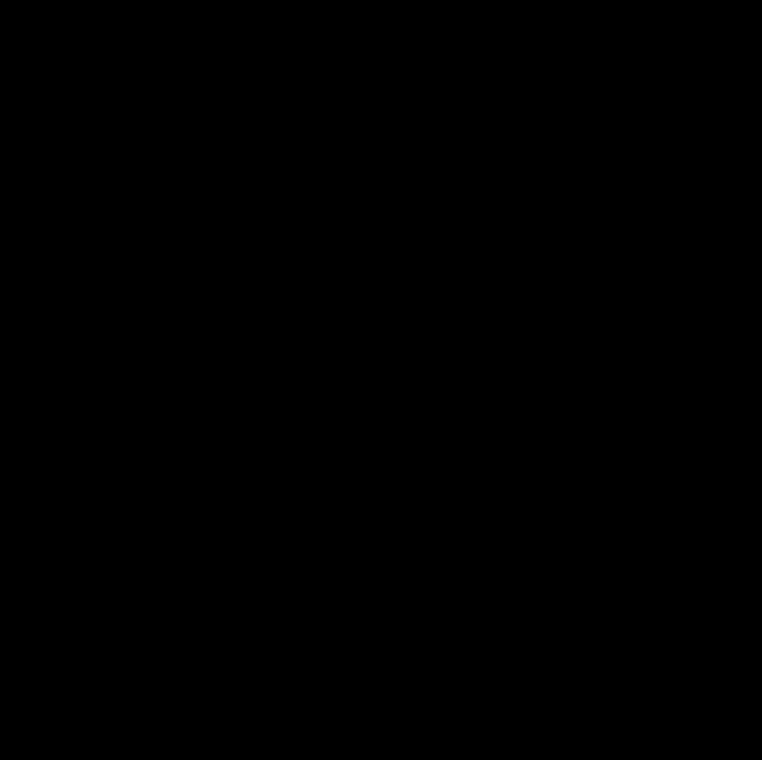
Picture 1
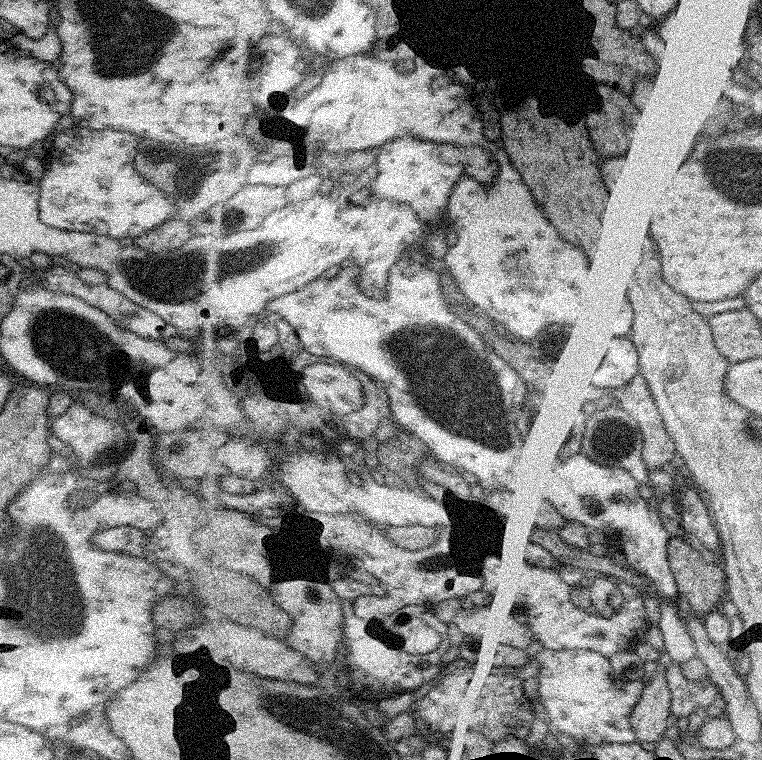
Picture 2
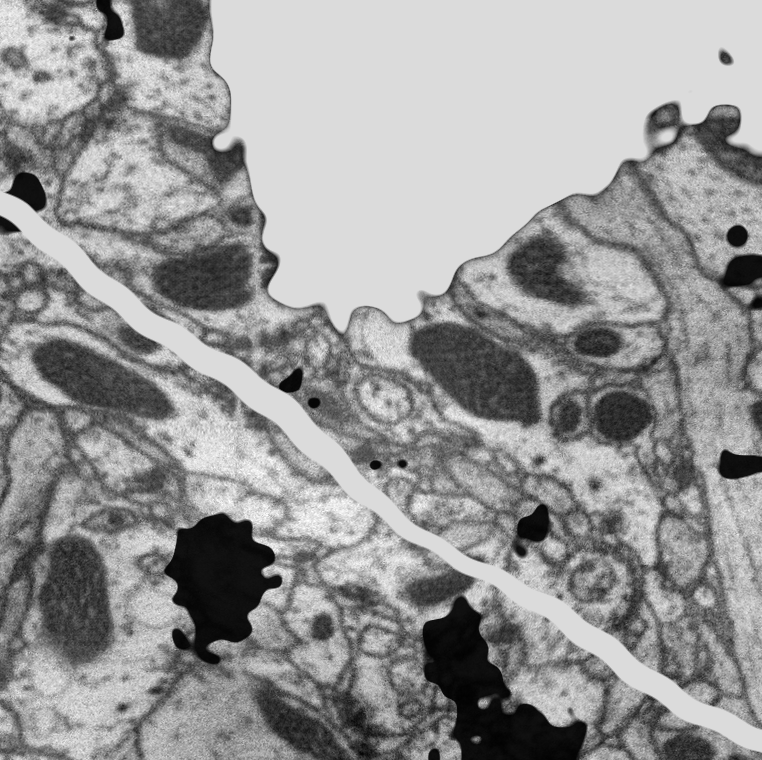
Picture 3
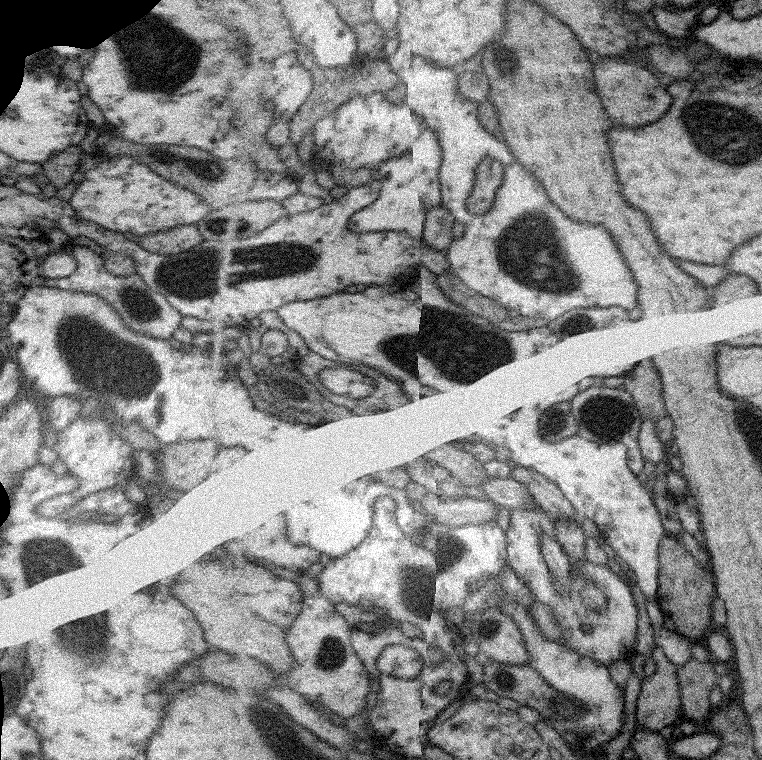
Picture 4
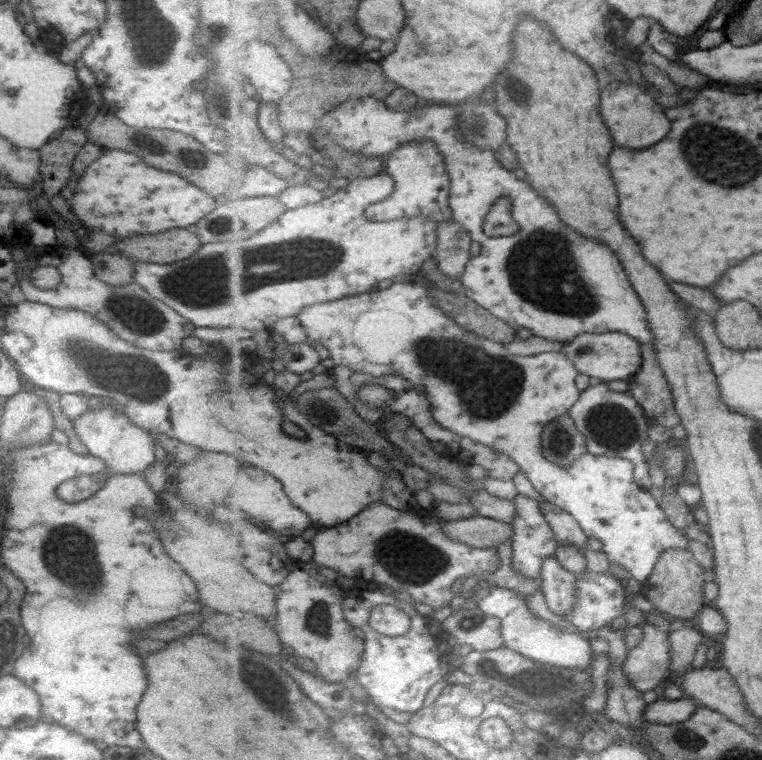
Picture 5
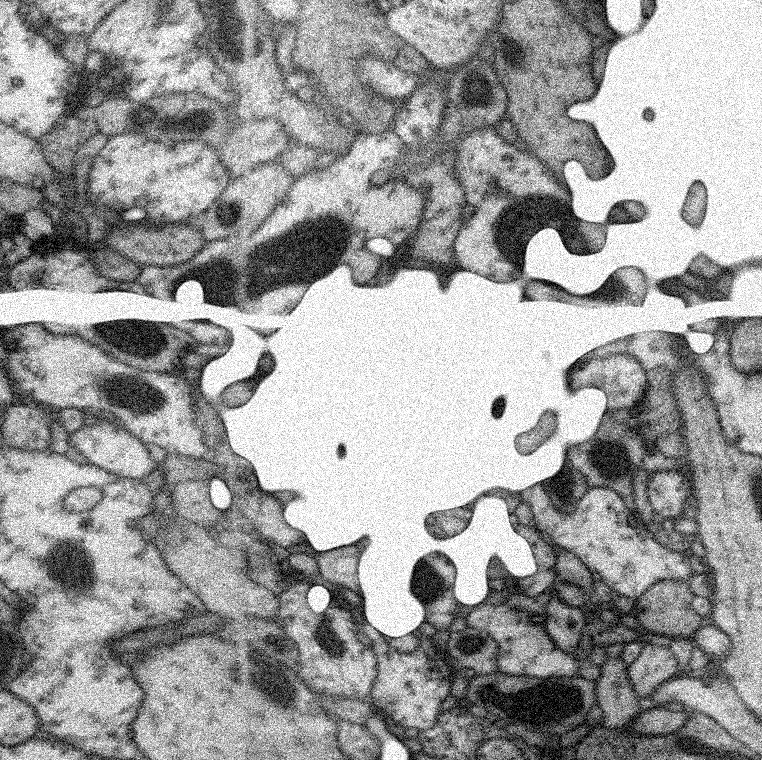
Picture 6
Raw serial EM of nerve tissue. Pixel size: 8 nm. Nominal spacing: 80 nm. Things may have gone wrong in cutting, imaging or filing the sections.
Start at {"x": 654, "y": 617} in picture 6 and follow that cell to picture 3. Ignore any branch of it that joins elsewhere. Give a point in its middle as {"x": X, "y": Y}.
{"x": 683, "y": 554}

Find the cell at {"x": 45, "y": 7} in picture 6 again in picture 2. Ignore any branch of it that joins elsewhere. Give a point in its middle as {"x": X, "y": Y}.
{"x": 30, "y": 14}

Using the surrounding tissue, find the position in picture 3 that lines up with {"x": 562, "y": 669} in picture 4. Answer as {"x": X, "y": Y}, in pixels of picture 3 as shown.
{"x": 530, "y": 676}

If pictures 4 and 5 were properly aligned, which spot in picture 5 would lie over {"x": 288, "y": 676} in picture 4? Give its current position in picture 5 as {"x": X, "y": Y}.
{"x": 279, "y": 636}

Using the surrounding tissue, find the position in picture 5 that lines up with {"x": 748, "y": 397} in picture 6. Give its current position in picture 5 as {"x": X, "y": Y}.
{"x": 743, "y": 370}

